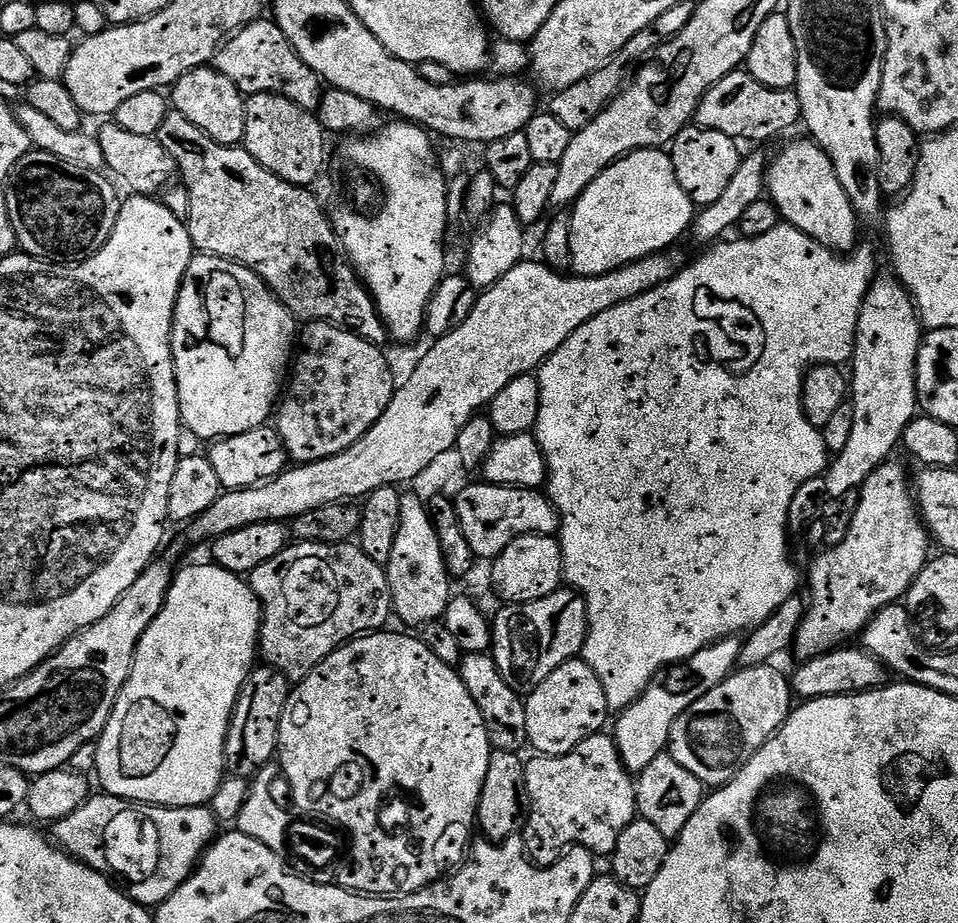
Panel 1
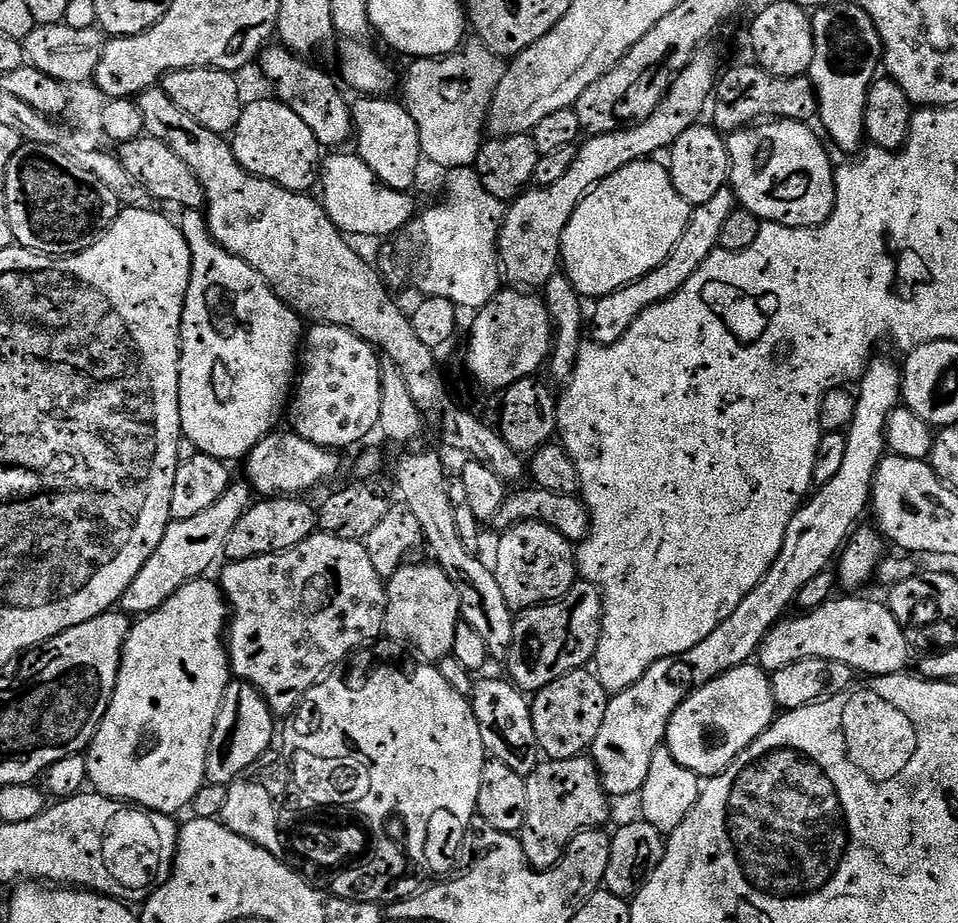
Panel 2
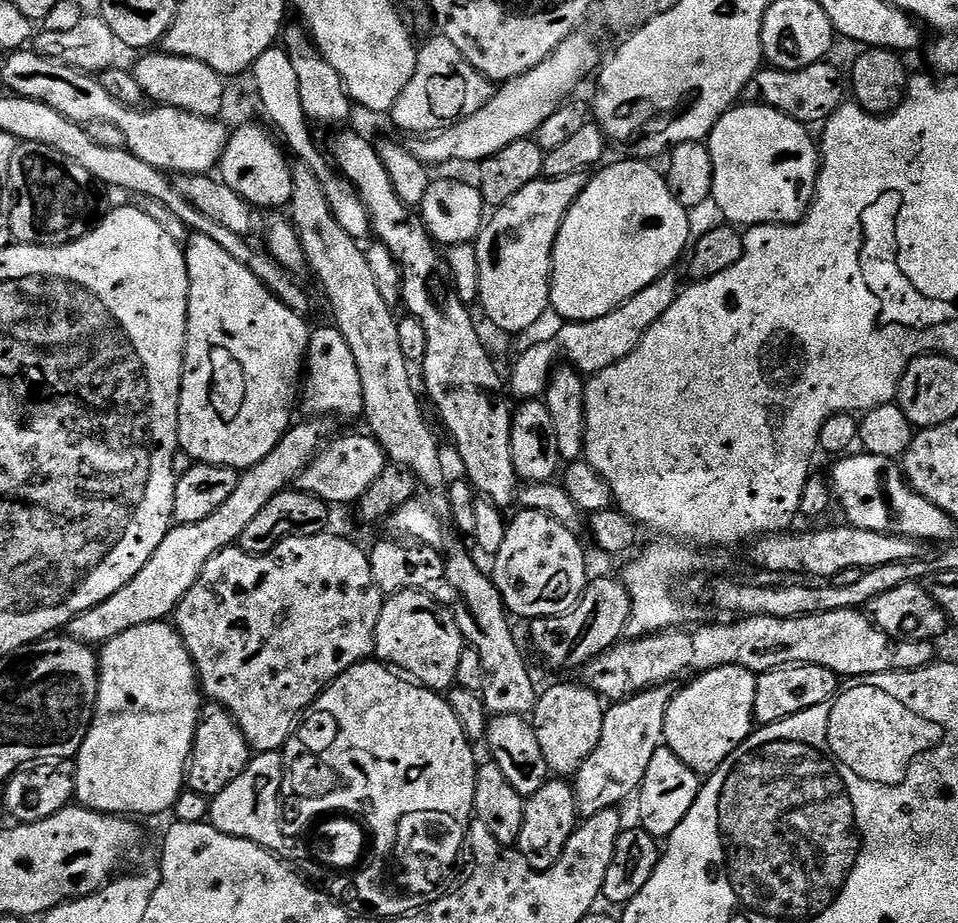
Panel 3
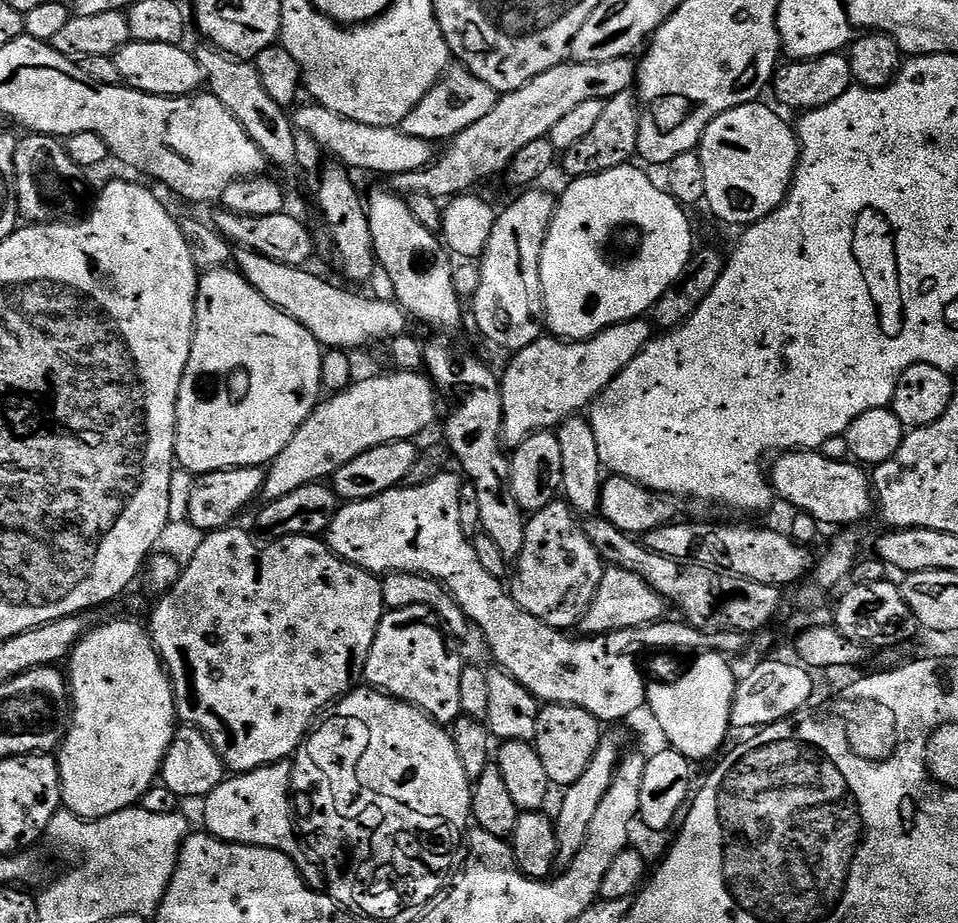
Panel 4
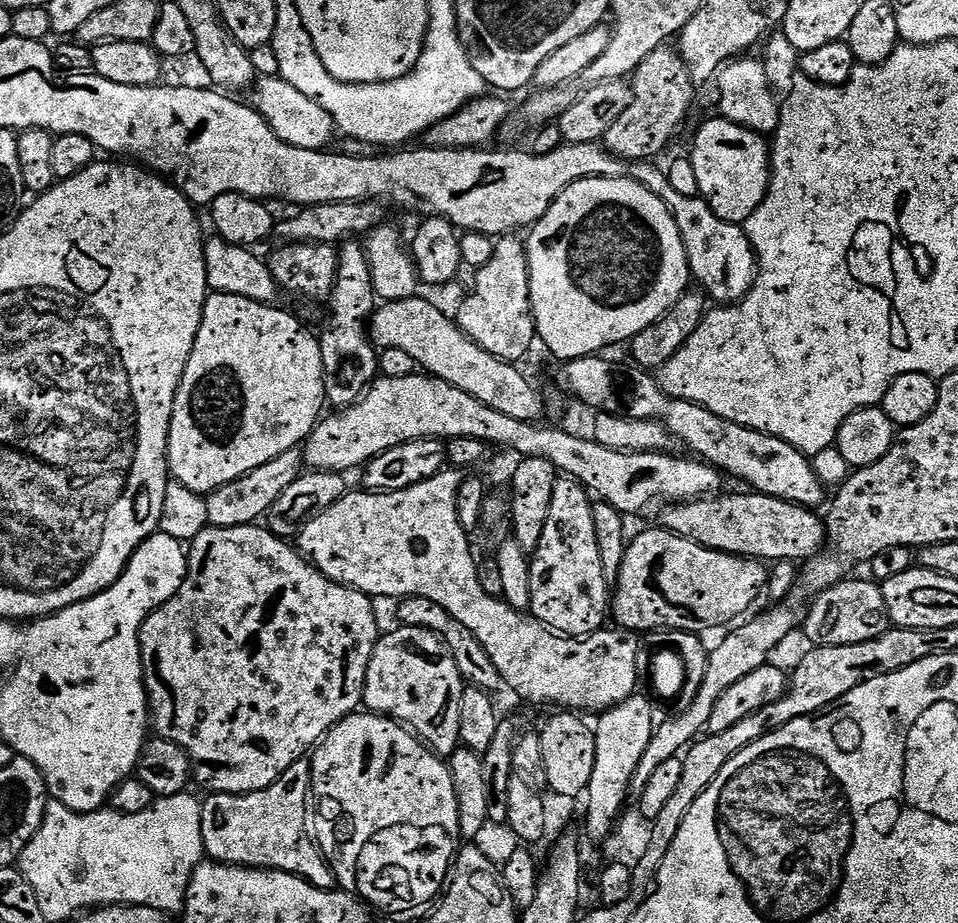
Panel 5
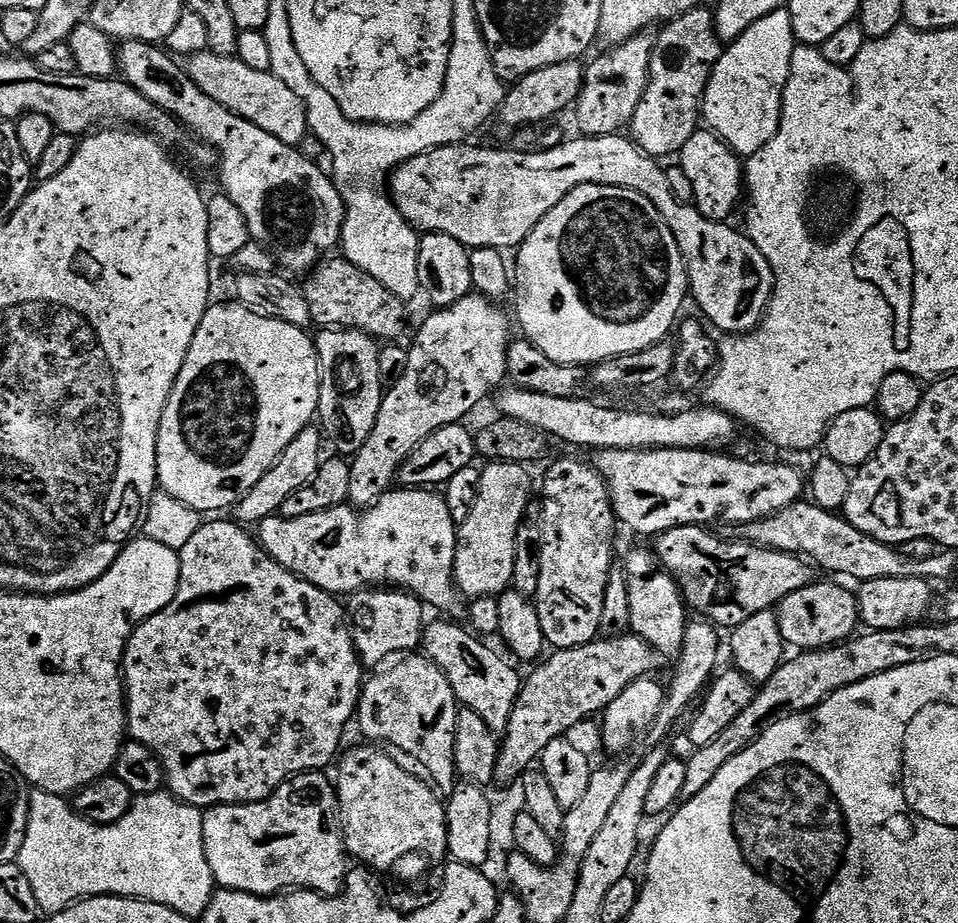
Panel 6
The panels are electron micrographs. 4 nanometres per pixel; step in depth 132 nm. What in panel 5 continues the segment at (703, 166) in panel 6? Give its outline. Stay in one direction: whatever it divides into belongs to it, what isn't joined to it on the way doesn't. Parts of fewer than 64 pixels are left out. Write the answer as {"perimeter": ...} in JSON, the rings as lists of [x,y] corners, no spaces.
{"perimeter":[[[723,118],[708,120],[696,132],[696,141],[692,144],[690,159],[694,166],[694,175],[698,178],[700,199],[704,200],[718,218],[731,224],[747,225],[748,219],[758,210],[766,198],[768,186],[772,179],[772,153],[767,139],[759,132],[738,126]]]}

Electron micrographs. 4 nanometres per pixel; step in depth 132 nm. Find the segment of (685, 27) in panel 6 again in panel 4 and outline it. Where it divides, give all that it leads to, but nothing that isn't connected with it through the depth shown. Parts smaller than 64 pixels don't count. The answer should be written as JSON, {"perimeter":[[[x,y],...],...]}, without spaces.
{"perimeter":[[[631,91],[610,98],[604,105],[600,121],[590,130],[590,134],[586,134],[577,144],[570,146],[570,150],[566,150],[559,157],[559,167],[564,167],[568,178],[575,178],[593,176],[629,163],[637,155],[641,111],[641,105]]]}

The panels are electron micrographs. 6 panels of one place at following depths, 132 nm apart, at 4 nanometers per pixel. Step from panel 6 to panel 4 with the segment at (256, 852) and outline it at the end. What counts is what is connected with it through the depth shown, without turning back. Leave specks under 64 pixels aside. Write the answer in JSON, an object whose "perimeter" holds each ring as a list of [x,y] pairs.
{"perimeter":[[[291,759],[280,760],[276,764],[267,764],[225,778],[202,800],[203,827],[208,835],[216,836],[228,844],[269,848],[293,858],[299,857],[302,844],[293,817],[292,765]]]}

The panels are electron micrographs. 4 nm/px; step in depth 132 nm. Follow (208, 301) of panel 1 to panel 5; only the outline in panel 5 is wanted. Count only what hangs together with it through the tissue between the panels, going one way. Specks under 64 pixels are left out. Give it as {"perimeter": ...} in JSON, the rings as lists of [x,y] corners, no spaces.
{"perimeter":[[[212,292],[204,303],[198,338],[194,342],[190,362],[186,362],[186,370],[182,374],[182,382],[178,386],[178,394],[172,411],[170,434],[168,435],[168,471],[171,479],[196,493],[207,494],[218,490],[218,486],[226,486],[226,482],[234,482],[234,478],[242,478],[250,470],[254,470],[258,466],[266,466],[266,462],[270,462],[270,458],[278,458],[278,454],[286,454],[290,449],[307,440],[308,435],[314,431],[321,419],[322,413],[325,411],[323,408],[326,408],[326,401],[324,398],[322,350],[319,339],[315,335],[311,336],[290,313],[283,312],[280,306],[259,304],[250,298],[238,298],[238,294]]]}

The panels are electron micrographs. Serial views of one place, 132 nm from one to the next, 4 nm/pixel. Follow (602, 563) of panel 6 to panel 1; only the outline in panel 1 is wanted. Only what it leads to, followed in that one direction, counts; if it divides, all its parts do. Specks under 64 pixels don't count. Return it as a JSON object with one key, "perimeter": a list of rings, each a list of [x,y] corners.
{"perimeter":[[[519,536],[491,561],[492,588],[504,604],[525,604],[554,594],[565,583],[564,559],[556,536]]]}

